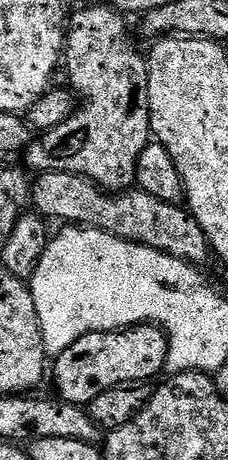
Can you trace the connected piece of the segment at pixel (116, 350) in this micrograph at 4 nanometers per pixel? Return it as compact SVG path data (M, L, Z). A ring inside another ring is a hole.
M139 324L122 331L95 332L85 334L56 358L57 379L63 383L64 398L75 396L75 382L86 379L91 374L98 390L110 389L118 384L124 375L131 377L145 371L149 377L155 376L167 363L166 332L154 324Z

